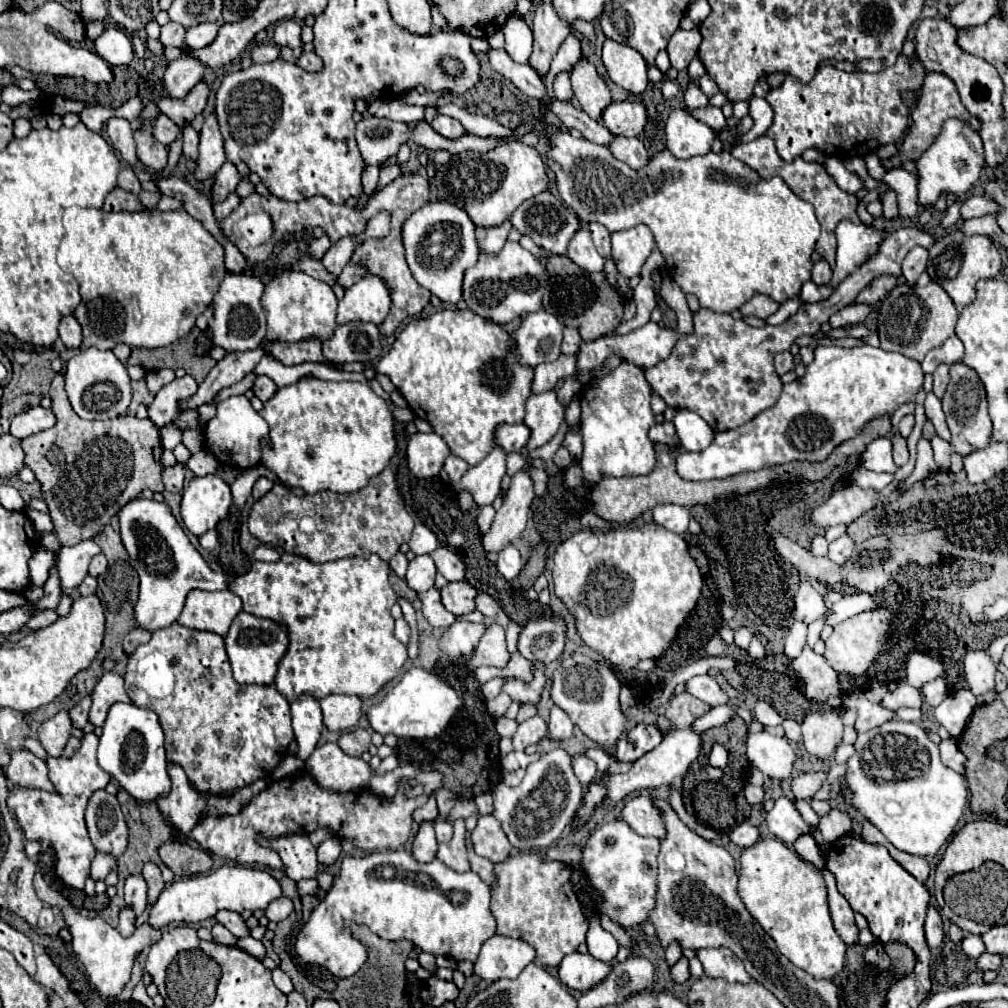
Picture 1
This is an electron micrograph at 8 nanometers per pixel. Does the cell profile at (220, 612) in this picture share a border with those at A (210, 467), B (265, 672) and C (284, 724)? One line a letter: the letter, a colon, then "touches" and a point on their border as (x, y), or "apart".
A: apart
B: touches (232, 622)
C: touches (199, 629)

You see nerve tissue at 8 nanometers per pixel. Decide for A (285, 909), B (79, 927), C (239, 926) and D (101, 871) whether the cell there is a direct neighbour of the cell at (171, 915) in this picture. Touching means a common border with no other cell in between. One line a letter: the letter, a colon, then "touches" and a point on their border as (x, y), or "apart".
A: touches (272, 900)
B: touches (154, 927)
C: touches (226, 909)
D: apart

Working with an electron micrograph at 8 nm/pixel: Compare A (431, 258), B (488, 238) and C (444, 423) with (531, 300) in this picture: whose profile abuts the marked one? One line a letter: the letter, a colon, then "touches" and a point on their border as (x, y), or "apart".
A: touches (464, 272)
B: touches (496, 254)
C: touches (484, 317)

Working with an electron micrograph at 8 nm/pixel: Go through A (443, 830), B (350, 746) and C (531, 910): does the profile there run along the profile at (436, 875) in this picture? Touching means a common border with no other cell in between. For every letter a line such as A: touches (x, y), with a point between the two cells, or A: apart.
A: apart
B: apart
C: touches (492, 912)

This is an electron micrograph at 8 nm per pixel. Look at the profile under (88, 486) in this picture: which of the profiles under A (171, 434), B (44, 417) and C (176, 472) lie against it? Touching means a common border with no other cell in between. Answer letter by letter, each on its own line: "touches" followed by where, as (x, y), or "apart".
A: touches (160, 438)
B: touches (43, 429)
C: touches (162, 479)

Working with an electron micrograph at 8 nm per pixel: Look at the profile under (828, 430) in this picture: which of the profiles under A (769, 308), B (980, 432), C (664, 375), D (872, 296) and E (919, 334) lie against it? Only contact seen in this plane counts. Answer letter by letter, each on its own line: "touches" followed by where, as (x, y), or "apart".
A: apart
B: apart
C: touches (755, 415)
D: apart
E: touches (900, 353)

